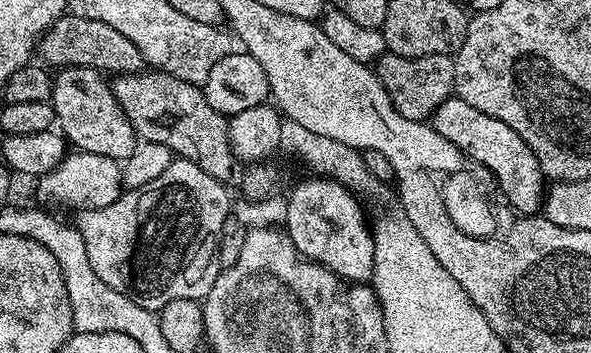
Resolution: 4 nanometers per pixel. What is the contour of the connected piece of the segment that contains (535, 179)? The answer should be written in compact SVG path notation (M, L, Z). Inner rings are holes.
M455 96L447 98L432 113L430 125L446 140L450 140L450 144L458 147L462 154L487 168L498 190L500 186L501 192L504 193L503 201L517 215L536 216L541 213L546 193L545 174L526 141L509 125L476 108L470 108L466 100Z

